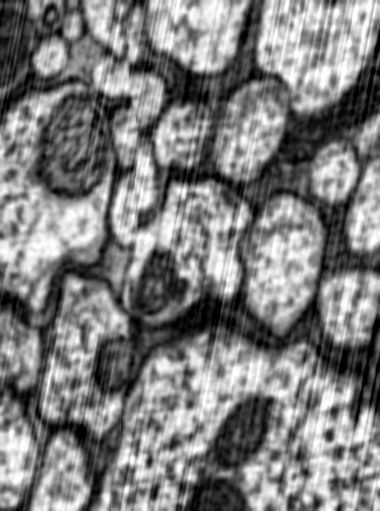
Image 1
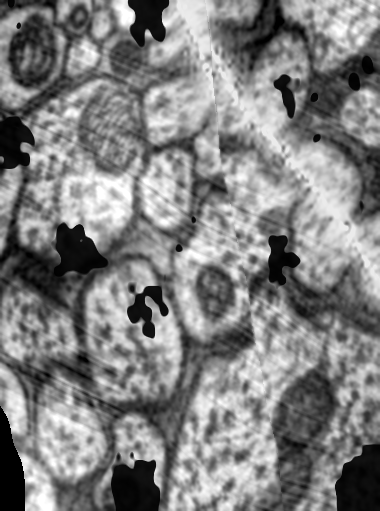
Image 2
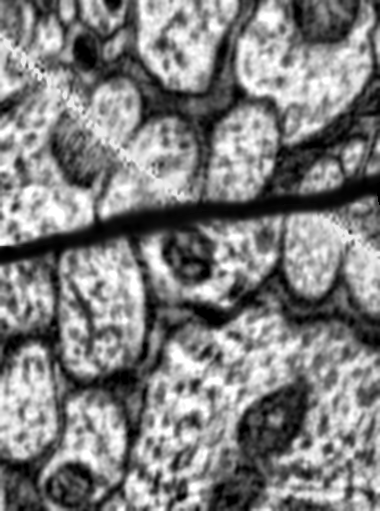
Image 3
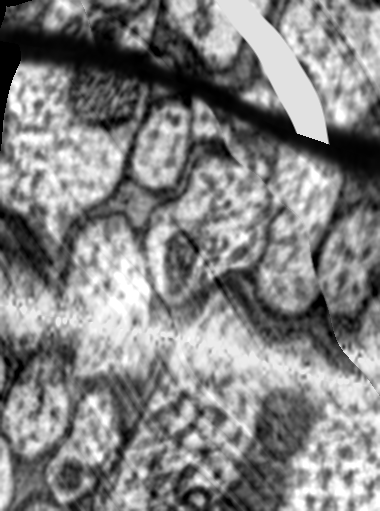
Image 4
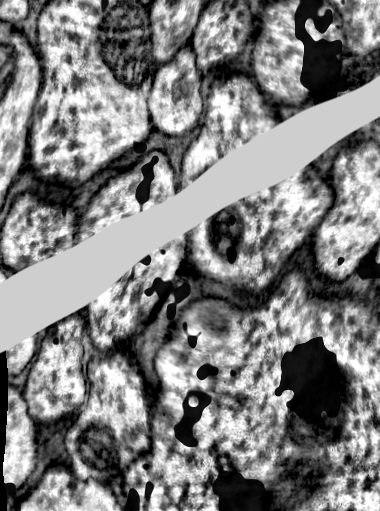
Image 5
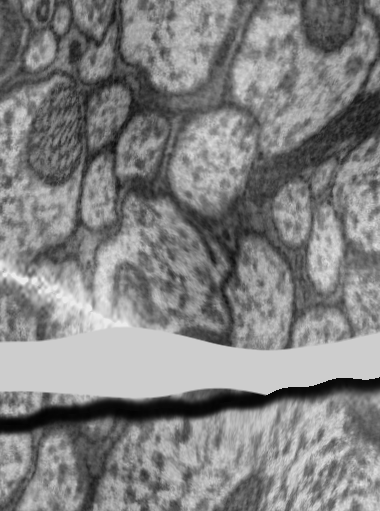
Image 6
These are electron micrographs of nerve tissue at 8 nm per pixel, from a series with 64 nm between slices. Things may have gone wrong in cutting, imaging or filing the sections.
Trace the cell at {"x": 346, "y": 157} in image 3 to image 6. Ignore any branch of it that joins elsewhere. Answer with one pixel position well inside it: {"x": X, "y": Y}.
{"x": 322, "y": 177}

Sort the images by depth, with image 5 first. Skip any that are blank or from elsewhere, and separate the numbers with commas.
5, 3, 2, 4, 6, 1

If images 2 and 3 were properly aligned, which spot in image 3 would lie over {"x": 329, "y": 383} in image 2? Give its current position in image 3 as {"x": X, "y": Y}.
{"x": 299, "y": 410}

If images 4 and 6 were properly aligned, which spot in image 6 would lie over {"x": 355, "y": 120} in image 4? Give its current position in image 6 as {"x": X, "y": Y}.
{"x": 296, "y": 137}

